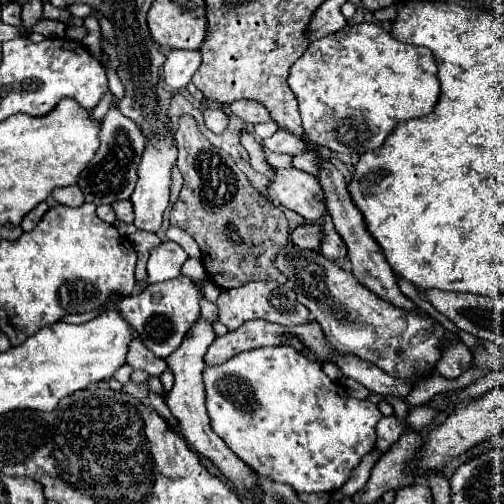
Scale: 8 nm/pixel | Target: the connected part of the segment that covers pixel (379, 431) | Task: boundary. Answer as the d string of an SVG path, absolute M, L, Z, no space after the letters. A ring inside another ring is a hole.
M394 416L382 418L376 426L376 448L386 452L394 440L398 440L398 434L406 430L406 422L398 422Z

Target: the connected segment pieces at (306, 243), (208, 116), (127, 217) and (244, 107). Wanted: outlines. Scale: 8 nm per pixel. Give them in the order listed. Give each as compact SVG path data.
M310 224L298 226L292 234L290 234L290 242L294 244L294 248L298 250L316 250L318 248L318 228L310 228Z
M204 110L204 124L214 132L214 134L224 134L228 128L228 116L224 112L214 112L214 110Z
M122 200L122 202L118 202L118 204L112 204L112 208L114 208L118 220L122 220L122 222L126 222L126 224L134 224L134 212L132 212L130 200Z
M236 100L230 104L230 110L234 116L242 118L248 124L260 124L260 122L270 122L270 114L266 108L258 102L252 100Z

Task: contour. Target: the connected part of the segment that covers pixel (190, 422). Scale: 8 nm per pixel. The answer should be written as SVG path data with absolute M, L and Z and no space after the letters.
M200 316L200 320L196 320L194 326L186 332L180 348L166 358L168 368L174 372L174 388L166 396L166 404L168 404L170 412L178 418L186 442L196 452L200 452L202 456L206 456L214 466L218 466L234 482L234 486L240 492L246 494L246 498L254 500L254 496L258 496L258 492L256 494L250 492L254 488L254 472L252 472L252 468L248 468L246 464L242 464L242 460L238 460L238 456L234 456L234 452L230 452L230 448L224 444L224 440L218 434L212 432L210 418L208 418L206 406L204 406L204 384L202 384L204 354L210 348L210 344L214 342L214 338L216 338L216 334L214 334L212 324Z

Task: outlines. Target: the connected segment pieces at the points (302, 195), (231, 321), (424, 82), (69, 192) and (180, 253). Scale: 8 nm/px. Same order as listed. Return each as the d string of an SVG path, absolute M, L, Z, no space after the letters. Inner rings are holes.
M272 168L274 176L264 192L268 202L282 204L288 210L294 210L302 218L318 220L324 210L324 196L316 176L302 172L298 168Z
M270 280L270 282L248 282L240 288L222 290L216 306L220 312L220 322L228 330L236 330L246 320L270 320L270 322L280 324L280 326L300 326L300 324L306 324L310 320L308 318L310 312L306 310L306 306L302 306L296 300L294 290L280 284L280 282L274 282L274 280Z
M356 24L314 40L292 64L288 86L300 104L302 126L310 140L338 154L364 154L382 146L398 122L420 118L434 110L440 98L436 72L438 68L432 50L402 44L378 24Z
M66 186L66 188L54 188L52 190L52 196L50 196L52 202L56 204L62 204L62 206L80 206L84 202L82 198L82 190L78 186Z
M164 242L152 248L148 260L148 284L180 276L180 266L184 264L186 258L188 254L176 242Z

